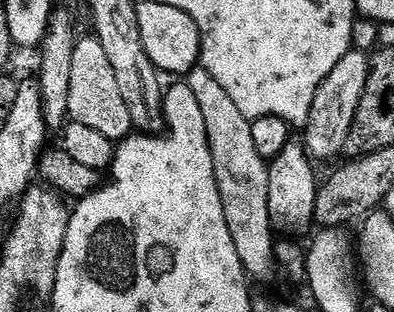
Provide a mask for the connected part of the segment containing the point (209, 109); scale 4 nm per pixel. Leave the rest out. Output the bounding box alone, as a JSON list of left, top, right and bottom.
[184,65,276,280]

